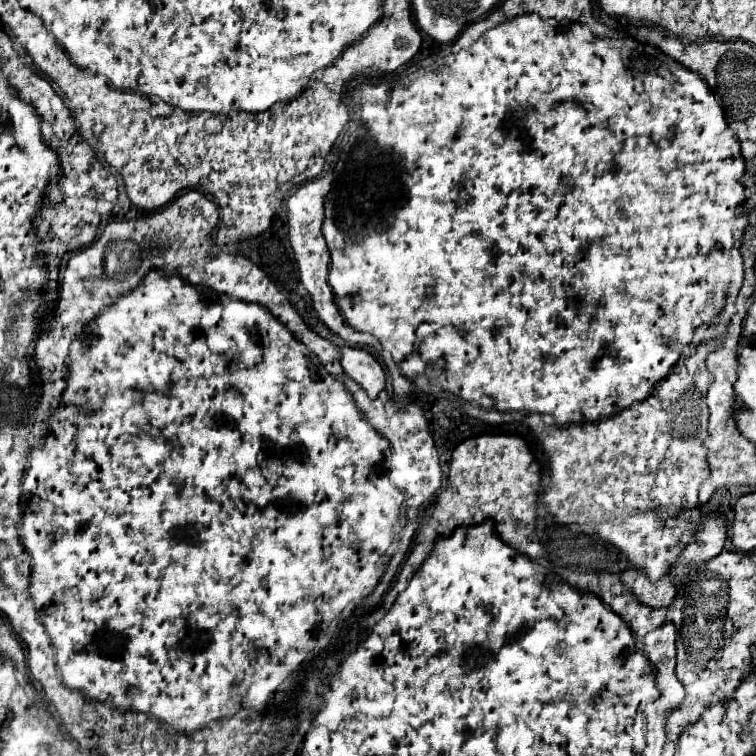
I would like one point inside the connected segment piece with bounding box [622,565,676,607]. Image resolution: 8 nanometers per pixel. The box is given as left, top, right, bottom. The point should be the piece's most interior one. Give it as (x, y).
(661, 595)

